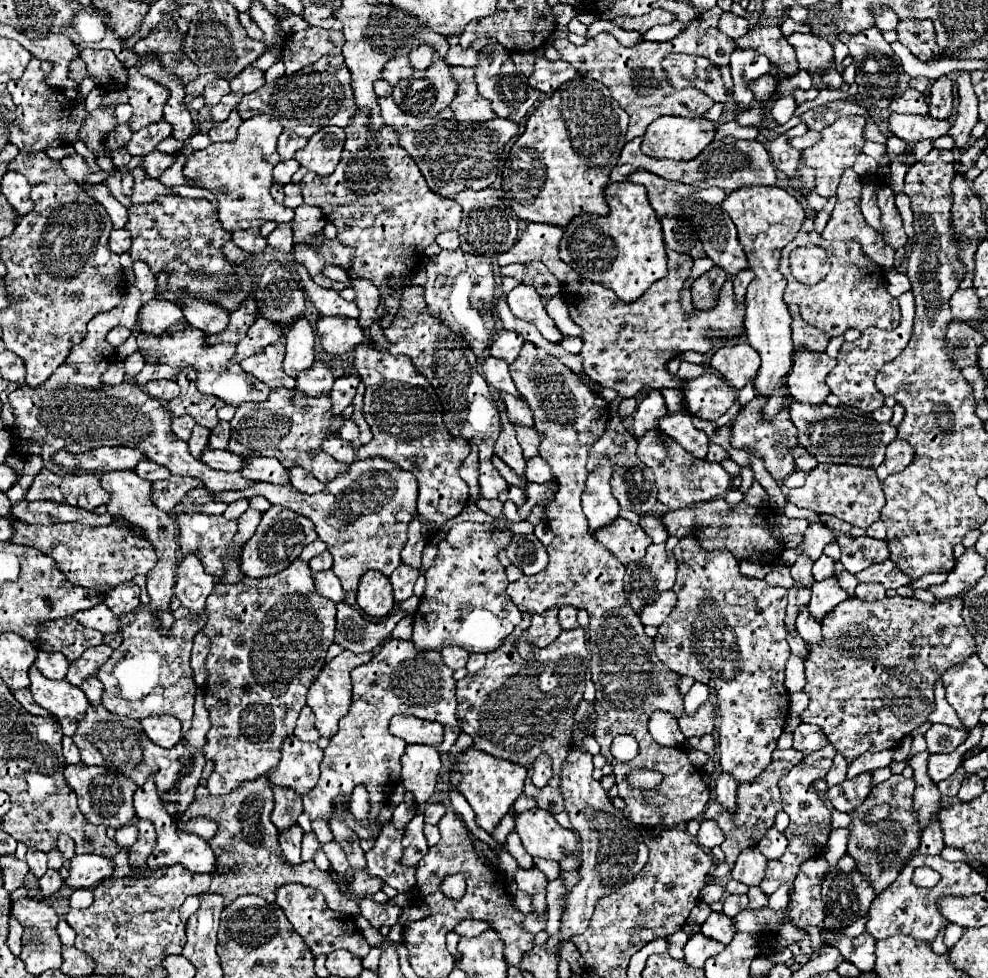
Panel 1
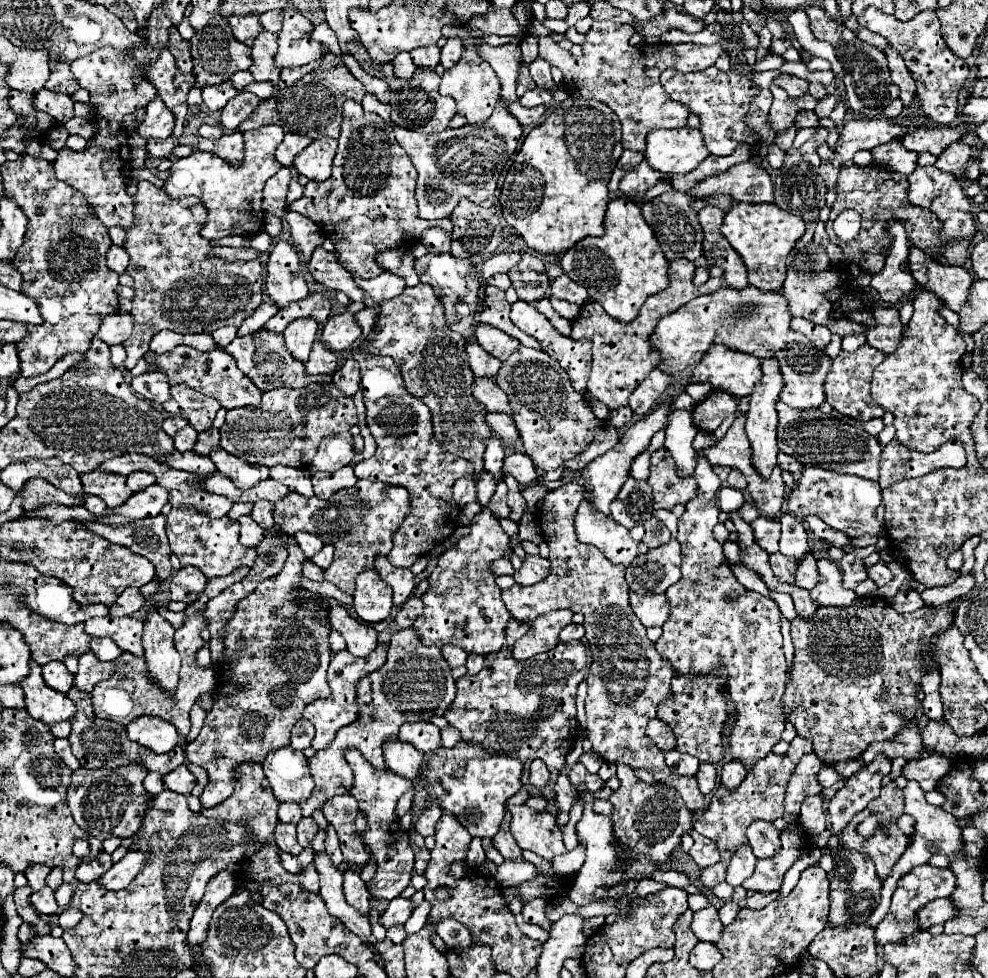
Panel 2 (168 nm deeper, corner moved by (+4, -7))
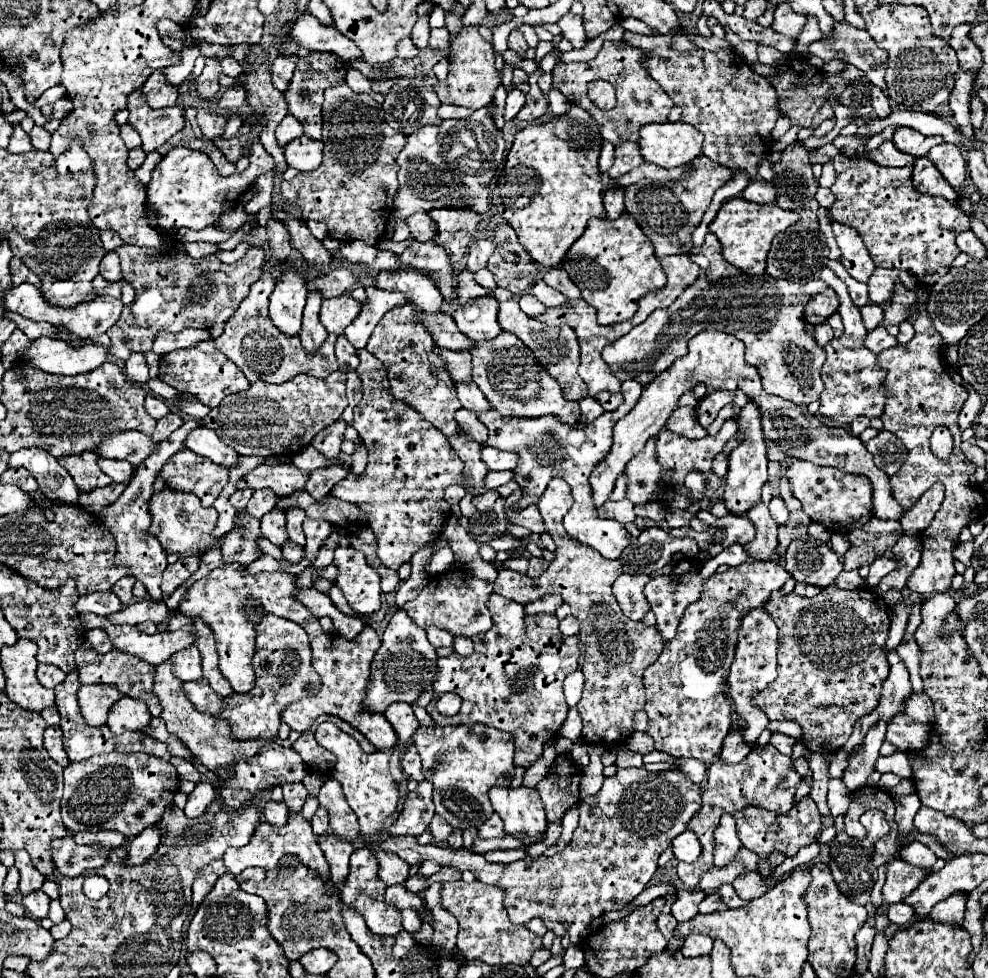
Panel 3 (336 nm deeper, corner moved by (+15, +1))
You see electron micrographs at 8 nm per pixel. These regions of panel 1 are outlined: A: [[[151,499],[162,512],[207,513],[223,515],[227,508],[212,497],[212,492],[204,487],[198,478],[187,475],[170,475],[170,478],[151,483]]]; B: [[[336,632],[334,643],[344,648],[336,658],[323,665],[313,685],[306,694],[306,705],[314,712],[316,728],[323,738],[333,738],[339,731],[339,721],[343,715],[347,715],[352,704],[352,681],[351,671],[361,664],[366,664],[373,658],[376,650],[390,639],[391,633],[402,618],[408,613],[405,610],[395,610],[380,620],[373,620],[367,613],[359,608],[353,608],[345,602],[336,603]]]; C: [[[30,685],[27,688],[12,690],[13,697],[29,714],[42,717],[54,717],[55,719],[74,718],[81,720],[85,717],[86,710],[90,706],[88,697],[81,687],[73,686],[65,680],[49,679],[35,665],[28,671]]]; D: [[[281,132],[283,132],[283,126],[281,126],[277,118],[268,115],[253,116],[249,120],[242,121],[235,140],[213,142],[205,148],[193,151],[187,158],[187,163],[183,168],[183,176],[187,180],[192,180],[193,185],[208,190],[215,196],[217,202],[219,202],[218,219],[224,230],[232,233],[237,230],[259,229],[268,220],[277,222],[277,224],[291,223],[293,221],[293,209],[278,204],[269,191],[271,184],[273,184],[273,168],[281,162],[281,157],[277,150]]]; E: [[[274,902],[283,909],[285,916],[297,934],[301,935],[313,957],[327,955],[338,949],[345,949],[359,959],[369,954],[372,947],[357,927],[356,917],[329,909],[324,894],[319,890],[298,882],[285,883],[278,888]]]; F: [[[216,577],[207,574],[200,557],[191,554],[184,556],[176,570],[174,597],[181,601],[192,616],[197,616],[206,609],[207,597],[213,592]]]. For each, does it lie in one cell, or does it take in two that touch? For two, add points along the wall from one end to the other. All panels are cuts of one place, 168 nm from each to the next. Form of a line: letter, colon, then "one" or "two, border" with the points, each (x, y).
A: two, border (203, 486), (198, 485), (192, 488), (174, 506), (173, 511)
B: two, border (344, 650), (357, 653), (373, 653)
C: two, border (29, 687), (32, 698), (51, 716)
D: one
E: one
F: one

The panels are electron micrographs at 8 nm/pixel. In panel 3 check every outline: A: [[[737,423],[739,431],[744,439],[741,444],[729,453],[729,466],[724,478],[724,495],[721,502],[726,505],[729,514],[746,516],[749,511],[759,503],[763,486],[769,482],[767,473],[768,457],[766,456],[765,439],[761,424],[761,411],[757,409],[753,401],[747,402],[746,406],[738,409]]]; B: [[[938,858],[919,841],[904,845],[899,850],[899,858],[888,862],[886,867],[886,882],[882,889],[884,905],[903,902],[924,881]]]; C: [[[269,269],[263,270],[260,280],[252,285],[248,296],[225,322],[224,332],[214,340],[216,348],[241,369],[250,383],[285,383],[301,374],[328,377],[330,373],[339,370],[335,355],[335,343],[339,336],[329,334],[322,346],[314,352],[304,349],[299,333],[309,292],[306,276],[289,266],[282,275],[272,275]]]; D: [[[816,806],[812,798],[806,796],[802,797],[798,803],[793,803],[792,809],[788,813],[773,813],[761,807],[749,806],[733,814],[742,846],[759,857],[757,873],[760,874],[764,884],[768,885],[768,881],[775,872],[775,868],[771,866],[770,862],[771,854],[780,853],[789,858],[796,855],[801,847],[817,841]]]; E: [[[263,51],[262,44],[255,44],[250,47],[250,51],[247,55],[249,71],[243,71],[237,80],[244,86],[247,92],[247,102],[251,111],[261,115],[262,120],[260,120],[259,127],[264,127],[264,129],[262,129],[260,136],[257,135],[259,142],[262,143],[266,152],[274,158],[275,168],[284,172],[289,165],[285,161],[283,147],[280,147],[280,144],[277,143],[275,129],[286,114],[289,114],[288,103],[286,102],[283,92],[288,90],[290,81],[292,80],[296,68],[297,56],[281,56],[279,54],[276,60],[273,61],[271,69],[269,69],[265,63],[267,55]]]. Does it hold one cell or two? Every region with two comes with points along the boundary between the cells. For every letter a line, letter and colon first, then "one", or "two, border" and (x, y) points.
A: one
B: two, border (899, 858), (914, 865), (928, 871)
C: two, border (276, 275), (275, 285), (268, 297), (269, 318), (283, 332), (298, 335)
D: one
E: two, border (270, 69), (272, 84), (282, 92)

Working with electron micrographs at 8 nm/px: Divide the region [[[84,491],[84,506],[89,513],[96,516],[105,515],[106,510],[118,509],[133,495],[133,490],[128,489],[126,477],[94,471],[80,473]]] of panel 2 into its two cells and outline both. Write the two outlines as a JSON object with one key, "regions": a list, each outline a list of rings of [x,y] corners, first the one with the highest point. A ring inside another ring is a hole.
{"regions":[[[[95,468],[94,471],[80,473],[80,481],[84,493],[99,497],[109,511],[124,505],[125,501],[133,495],[133,490],[128,489],[126,477],[123,475],[107,473]]],[[[84,493],[84,506],[89,513],[93,513],[96,516],[105,515],[106,505],[104,505],[104,501],[99,499],[97,496],[92,496],[87,493]]]]}

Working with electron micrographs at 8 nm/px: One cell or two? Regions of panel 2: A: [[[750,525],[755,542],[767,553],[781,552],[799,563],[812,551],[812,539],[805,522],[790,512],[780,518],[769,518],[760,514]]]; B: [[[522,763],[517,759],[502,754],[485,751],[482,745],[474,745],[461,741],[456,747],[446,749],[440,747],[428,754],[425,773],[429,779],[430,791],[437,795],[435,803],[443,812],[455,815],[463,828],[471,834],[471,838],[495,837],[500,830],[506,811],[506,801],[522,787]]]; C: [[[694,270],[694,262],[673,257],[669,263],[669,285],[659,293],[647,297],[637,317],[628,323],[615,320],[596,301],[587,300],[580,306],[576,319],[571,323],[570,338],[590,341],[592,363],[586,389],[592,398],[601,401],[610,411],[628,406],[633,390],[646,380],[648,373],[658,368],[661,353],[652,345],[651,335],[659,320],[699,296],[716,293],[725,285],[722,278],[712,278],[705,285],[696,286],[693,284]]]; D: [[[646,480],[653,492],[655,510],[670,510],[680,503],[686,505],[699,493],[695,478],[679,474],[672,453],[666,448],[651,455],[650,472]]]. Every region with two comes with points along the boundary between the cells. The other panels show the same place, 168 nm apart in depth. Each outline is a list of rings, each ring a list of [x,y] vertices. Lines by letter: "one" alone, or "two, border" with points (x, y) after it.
A: two, border (779, 518), (781, 531), (779, 534), (780, 551)
B: one
C: one
D: one

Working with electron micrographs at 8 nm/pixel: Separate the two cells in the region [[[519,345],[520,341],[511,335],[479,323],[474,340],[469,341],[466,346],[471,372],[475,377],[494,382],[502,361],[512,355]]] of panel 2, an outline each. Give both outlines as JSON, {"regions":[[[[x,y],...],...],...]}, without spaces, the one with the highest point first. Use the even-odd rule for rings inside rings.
{"regions":[[[[478,324],[475,331],[476,343],[487,351],[489,355],[505,361],[519,347],[520,341],[517,341],[511,335],[507,335],[503,331],[491,328],[490,325]]],[[[476,340],[469,341],[466,350],[469,357],[469,367],[475,377],[494,382],[501,368],[501,360],[489,355],[479,343],[476,343]]]]}

